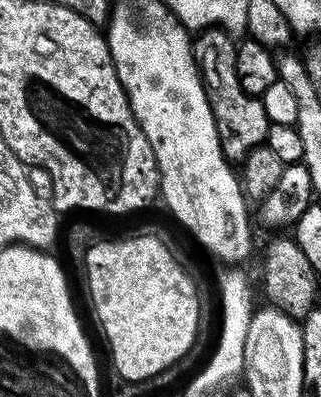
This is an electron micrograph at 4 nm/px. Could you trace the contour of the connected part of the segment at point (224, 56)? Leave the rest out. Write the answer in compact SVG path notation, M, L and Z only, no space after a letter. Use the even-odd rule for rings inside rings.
M210 26L196 32L192 46L194 61L197 62L221 136L222 153L229 161L244 160L253 148L262 146L268 140L270 120L262 100L247 94L243 85L239 85L239 73L235 69L237 43L234 36L222 27Z

